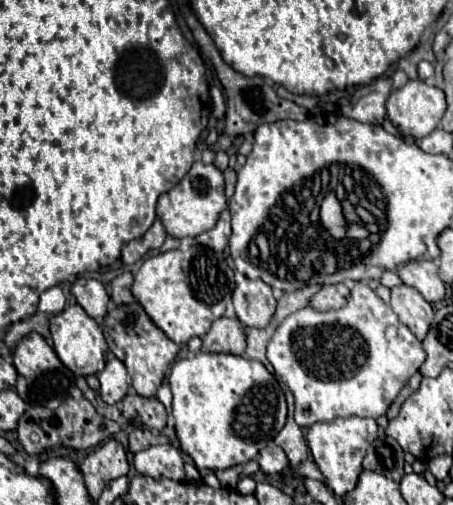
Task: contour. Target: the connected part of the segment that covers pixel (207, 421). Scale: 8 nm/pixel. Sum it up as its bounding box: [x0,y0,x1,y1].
[170,353,286,469]

